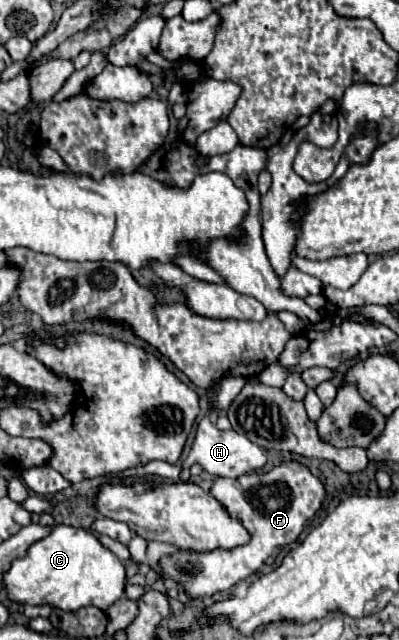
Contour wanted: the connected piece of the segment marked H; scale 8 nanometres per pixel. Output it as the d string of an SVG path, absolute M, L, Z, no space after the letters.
M204 416L196 428L196 440L192 444L188 458L182 462L182 468L190 468L192 464L200 464L212 476L238 478L242 474L262 468L266 464L266 454L260 446L250 442L246 436L234 430L218 430L212 422L208 422L208 416Z

